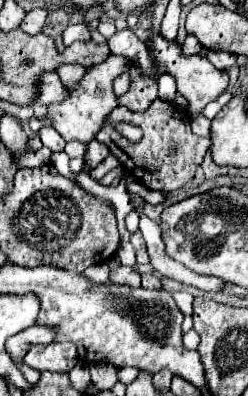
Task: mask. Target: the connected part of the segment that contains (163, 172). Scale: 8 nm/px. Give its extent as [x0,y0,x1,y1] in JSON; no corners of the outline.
[97,99,211,191]

